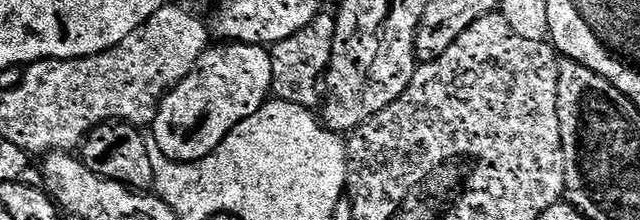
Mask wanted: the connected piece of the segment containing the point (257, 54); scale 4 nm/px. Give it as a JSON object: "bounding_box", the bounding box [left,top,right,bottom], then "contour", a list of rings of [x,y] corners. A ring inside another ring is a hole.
{"bounding_box":[151,42,272,164],"contour":[[[245,42],[210,45],[188,76],[162,98],[151,127],[155,149],[173,162],[192,164],[203,160],[247,116],[259,112],[272,88],[266,47],[248,46]],[[206,117],[211,121],[205,120]]]}

